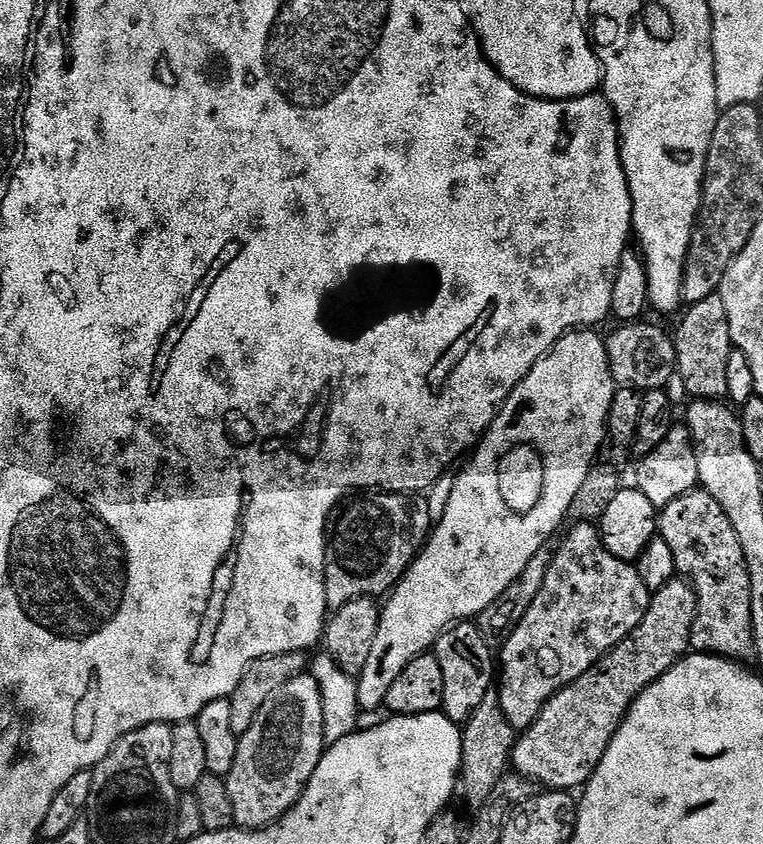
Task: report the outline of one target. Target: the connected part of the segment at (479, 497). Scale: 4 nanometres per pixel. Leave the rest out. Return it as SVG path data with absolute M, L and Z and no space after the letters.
M577 330L568 333L561 340L557 340L552 351L543 356L532 367L530 374L526 374L524 381L509 394L506 402L492 420L492 425L488 427L488 431L484 433L471 453L471 456L473 455L472 461L464 469L459 469L454 482L454 490L450 490L450 502L446 502L442 518L435 521L434 527L425 539L416 559L412 561L412 565L408 567L403 578L396 583L396 587L391 592L387 593L386 599L383 601L380 621L376 623L376 632L372 635L372 645L370 646L370 654L366 658L366 666L356 680L356 697L365 713L372 712L375 708L378 710L384 708L386 690L390 690L390 685L398 679L398 674L402 674L402 670L406 670L406 666L410 666L410 662L414 662L414 658L425 655L443 632L447 632L449 628L461 622L468 622L480 616L482 610L486 610L486 606L490 606L490 602L494 602L498 598L498 594L502 594L502 590L506 590L506 586L510 586L510 582L514 582L520 577L522 570L526 570L530 558L534 558L534 554L538 554L538 550L546 547L549 543L547 540L559 530L560 523L566 520L570 506L574 502L579 488L582 487L582 482L586 482L589 472L593 471L595 464L592 463L596 460L596 451L599 448L601 451L602 445L605 443L604 427L608 424L608 411L614 391L611 370L608 368L605 341L600 336L596 337L594 333L595 331L592 330Z

